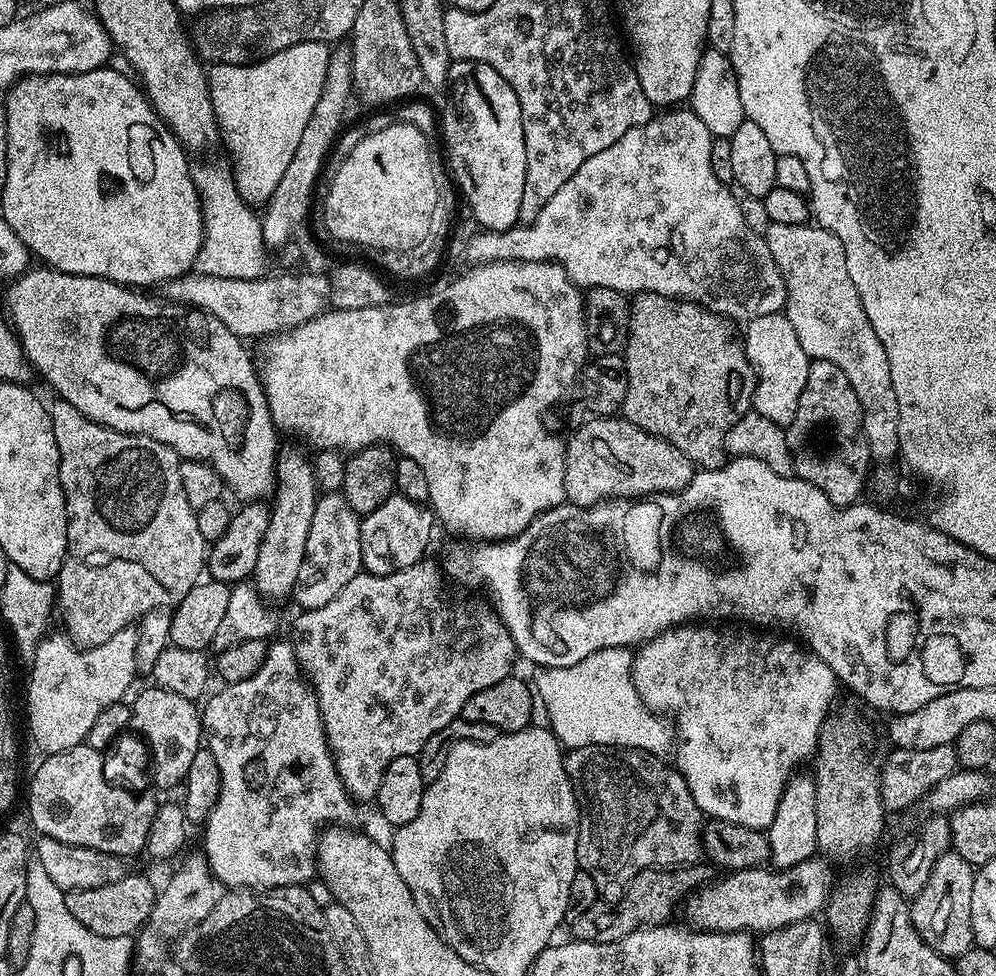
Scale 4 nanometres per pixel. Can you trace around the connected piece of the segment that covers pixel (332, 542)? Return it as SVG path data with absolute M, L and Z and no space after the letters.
M339 491L321 495L316 502L314 522L310 522L310 534L306 538L306 554L302 558L302 567L298 570L298 582L294 586L291 599L296 600L297 609L326 606L350 578L362 571L362 534L361 517L346 502Z

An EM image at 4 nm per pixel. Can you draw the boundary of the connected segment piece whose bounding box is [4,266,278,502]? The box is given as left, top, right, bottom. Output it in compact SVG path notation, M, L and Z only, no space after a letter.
M47 266L33 267L23 276L15 277L7 285L8 293L4 300L8 303L7 319L24 348L24 357L28 359L33 369L40 371L40 376L56 391L59 399L70 402L74 410L78 410L86 418L98 422L107 428L113 428L115 432L129 432L132 436L148 436L151 440L162 442L166 447L173 448L177 456L185 460L204 460L211 464L215 472L224 479L224 487L229 493L240 499L240 502L260 502L273 495L277 484L276 458L278 455L278 443L276 435L278 429L272 421L272 415L268 409L268 400L264 397L264 387L258 368L252 365L248 352L244 349L245 341L226 328L208 312L200 311L193 307L184 307L182 304L169 303L164 316L152 316L156 304L148 295L141 294L131 287L116 284L112 280L105 280L103 276L75 276L69 272L57 272Z

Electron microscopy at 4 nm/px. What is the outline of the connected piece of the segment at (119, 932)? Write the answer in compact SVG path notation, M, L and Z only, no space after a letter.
M126 874L118 882L110 882L106 886L65 892L64 905L74 918L78 918L78 922L82 922L82 926L94 930L94 934L102 934L102 938L118 938L139 933L148 922L157 895L157 885L152 885L146 877Z

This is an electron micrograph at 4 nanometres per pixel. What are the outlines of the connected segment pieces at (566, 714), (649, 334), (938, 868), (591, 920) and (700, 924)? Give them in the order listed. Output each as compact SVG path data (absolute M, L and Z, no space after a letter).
M603 648L582 662L565 668L541 667L534 680L534 692L548 711L547 723L565 749L582 746L610 746L611 748L636 748L651 756L667 757L674 748L674 732L667 719L647 708L632 681L633 653L628 648Z
M653 292L639 293L631 301L628 314L628 341L624 343L622 359L624 361L624 376L628 380L628 393L624 399L622 409L623 419L629 420L634 426L646 430L652 436L662 438L670 442L686 458L690 458L697 469L707 470L709 468L722 468L726 463L726 453L724 451L724 439L726 434L736 422L745 414L753 411L752 395L756 393L756 372L752 364L748 361L748 355L744 352L744 341L741 333L736 333L737 325L726 316L720 316L717 312L712 312L700 304L691 304L688 300L677 300L670 296L659 296Z
M949 850L934 862L934 870L930 870L930 878L926 878L926 886L917 896L911 897L908 916L912 919L914 930L935 952L945 958L957 958L974 946L972 938L972 899L974 898L974 865L966 862L955 850Z
M704 862L697 863L695 866L671 870L658 868L646 870L633 878L619 900L598 902L594 906L590 906L590 910L586 910L586 914L582 914L582 918L571 921L571 935L577 940L585 940L595 944L609 944L626 938L626 934L634 934L634 930L639 928L652 928L655 924L669 923L675 917L672 915L678 912L681 907L682 901L709 883L707 880L712 876L711 871L713 872L713 869Z
M817 854L806 862L785 870L761 866L731 872L725 875L725 880L717 888L709 887L700 894L705 896L697 895L689 899L683 905L682 912L688 915L689 925L709 932L777 932L779 928L813 919L817 915L815 912L825 911L834 887L832 868L827 863L831 864L823 855Z

